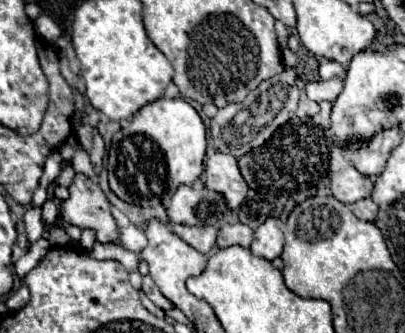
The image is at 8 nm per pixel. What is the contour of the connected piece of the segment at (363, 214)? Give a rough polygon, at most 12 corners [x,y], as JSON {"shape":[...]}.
{"shape":[[372,198],[350,204],[360,220],[374,222],[378,204]]}

